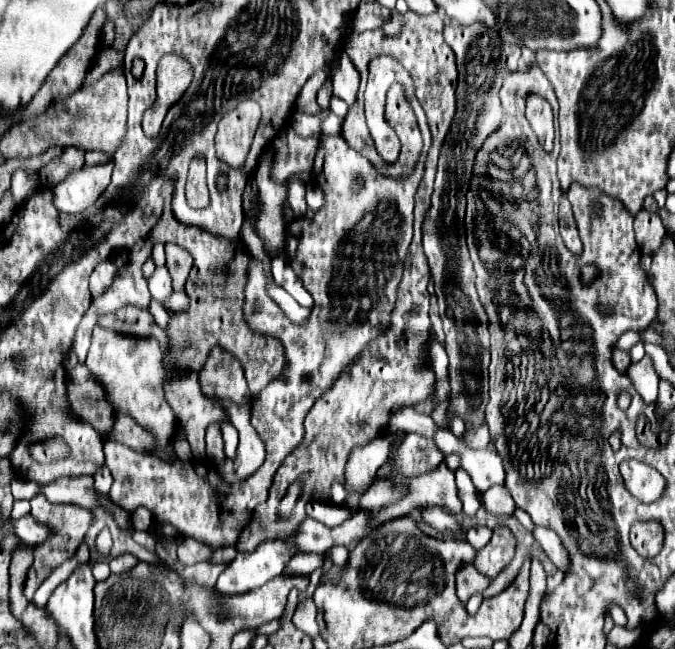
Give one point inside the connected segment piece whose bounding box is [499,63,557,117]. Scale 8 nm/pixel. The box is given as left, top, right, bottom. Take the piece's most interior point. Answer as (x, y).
(517, 84)

